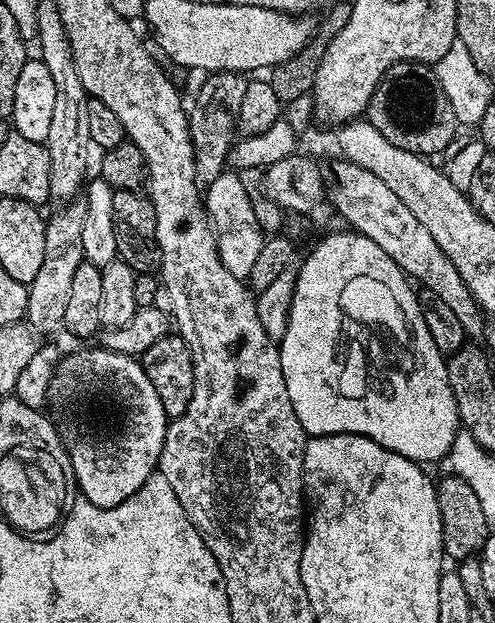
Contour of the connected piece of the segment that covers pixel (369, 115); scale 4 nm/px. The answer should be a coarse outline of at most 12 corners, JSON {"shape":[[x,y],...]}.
{"shape":[[424,63],[388,69],[364,115],[396,149],[440,154],[460,130]]}

